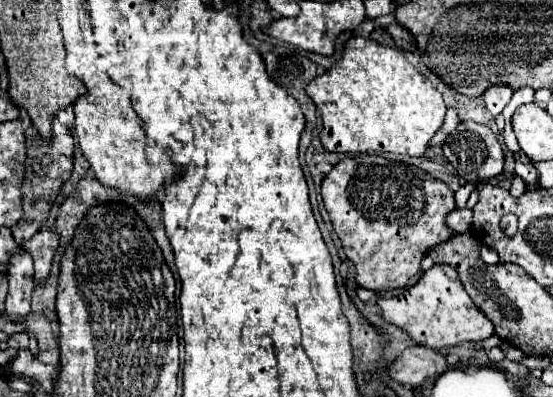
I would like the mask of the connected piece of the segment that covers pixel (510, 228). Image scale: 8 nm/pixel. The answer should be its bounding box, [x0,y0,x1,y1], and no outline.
[500,214,518,237]

